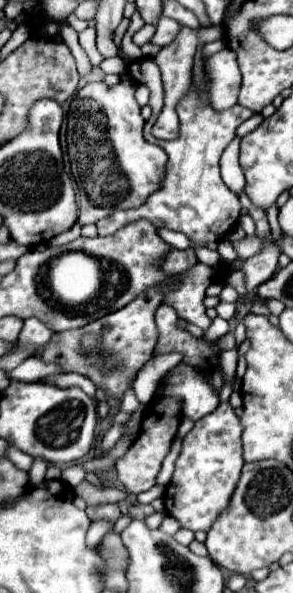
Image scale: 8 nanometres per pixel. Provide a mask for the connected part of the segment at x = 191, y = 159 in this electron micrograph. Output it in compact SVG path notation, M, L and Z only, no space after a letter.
M142 57L142 59L132 61L128 65L128 75L134 83L138 79L138 83L142 83L150 89L152 117L144 125L144 139L150 141L150 143L158 143L162 149L166 149L166 153L170 157L168 175L164 179L162 189L158 189L158 193L152 193L142 207L116 211L110 217L100 219L96 223L96 227L98 227L100 235L110 235L118 227L126 225L128 221L150 219L156 227L164 227L164 229L170 229L170 231L184 233L190 239L192 247L186 249L186 251L168 253L166 257L162 257L162 263L160 263L162 265L160 269L164 273L178 275L178 273L190 269L194 263L198 263L196 249L200 249L200 247L204 247L206 243L212 243L212 241L222 241L226 237L226 233L238 223L240 201L238 201L238 197L234 197L234 193L230 193L230 189L226 189L226 185L220 177L220 157L222 157L222 151L228 147L228 143L234 139L236 127L240 123L244 123L246 119L250 119L254 115L254 111L240 107L240 105L234 105L234 107L224 109L224 111L216 111L210 105L210 81L204 75L204 83L200 87L196 83L192 83L188 93L176 105L176 113L180 117L180 137L176 141L156 141L150 135L150 129L160 115L160 105L162 105L160 69L152 61L152 57Z

